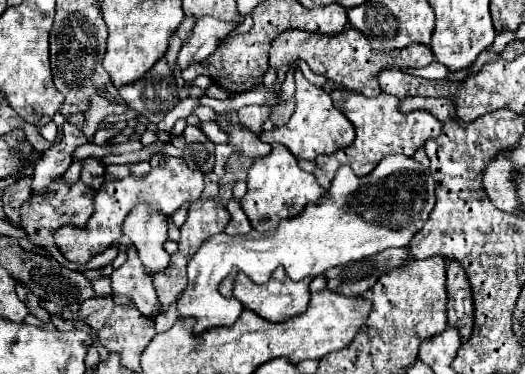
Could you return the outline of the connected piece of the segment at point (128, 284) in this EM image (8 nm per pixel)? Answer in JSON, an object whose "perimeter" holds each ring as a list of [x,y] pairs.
{"perimeter":[[[126,247],[128,251],[128,261],[120,267],[120,269],[114,269],[110,281],[112,281],[112,299],[116,305],[128,305],[132,301],[134,307],[138,307],[138,311],[142,315],[156,315],[158,313],[158,295],[156,295],[156,289],[152,287],[152,279],[146,275],[144,267],[142,267],[142,261],[136,253],[134,247]]]}

